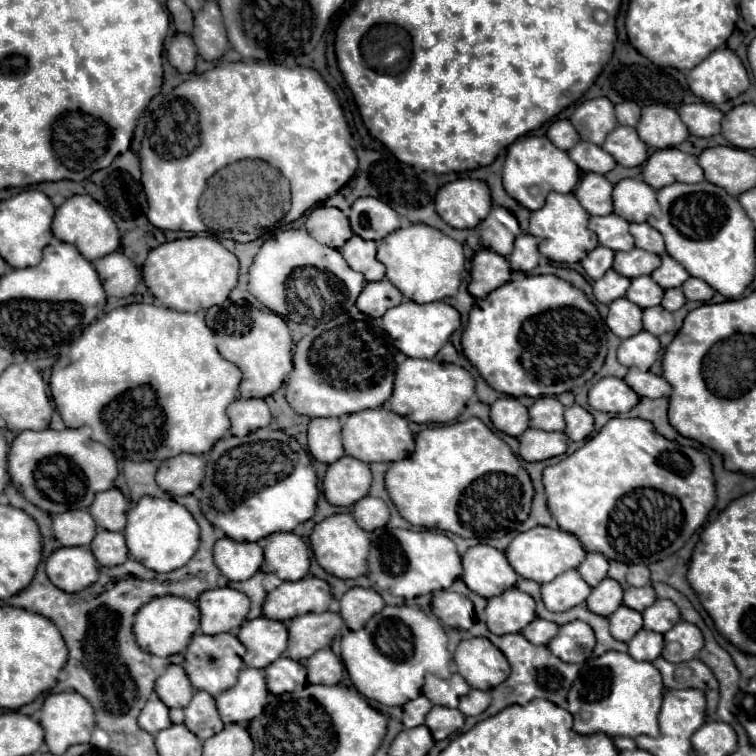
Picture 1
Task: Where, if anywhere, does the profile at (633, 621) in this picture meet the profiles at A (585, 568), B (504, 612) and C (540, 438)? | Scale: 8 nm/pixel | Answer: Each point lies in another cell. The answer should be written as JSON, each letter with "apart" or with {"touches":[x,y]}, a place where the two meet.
{"A":"apart","B":"apart","C":"apart"}

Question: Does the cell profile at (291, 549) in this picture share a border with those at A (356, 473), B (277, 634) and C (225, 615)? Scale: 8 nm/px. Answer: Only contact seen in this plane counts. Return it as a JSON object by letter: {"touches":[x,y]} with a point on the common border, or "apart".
{"A":"apart","B":"apart","C":"apart"}

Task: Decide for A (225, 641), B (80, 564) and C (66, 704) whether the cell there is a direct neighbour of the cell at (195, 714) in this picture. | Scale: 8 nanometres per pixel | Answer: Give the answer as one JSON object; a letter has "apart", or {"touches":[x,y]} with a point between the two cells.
{"A":{"touches":[206,691]},"B":"apart","C":"apart"}

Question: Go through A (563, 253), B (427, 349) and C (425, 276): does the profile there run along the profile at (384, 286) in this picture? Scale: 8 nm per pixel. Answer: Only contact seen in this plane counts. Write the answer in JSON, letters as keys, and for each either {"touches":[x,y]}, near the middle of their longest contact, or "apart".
{"A":"apart","B":{"touches":[391,308]},"C":{"touches":[396,287]}}

